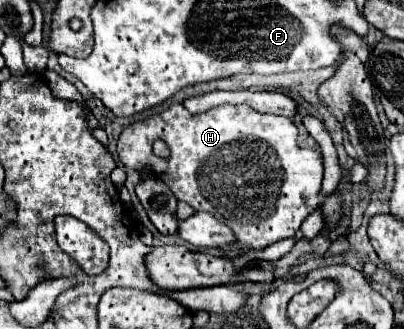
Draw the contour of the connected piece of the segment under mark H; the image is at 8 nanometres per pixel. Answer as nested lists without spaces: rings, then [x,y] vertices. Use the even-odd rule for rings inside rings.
[[[173,103],[163,113],[145,117],[123,129],[117,151],[125,167],[133,171],[149,169],[151,175],[173,189],[179,201],[189,203],[195,211],[213,213],[221,223],[235,231],[235,245],[265,249],[271,243],[293,237],[301,223],[321,205],[323,155],[315,149],[299,149],[297,141],[289,141],[281,131],[289,131],[281,115],[267,115],[249,105],[219,105],[205,113],[189,113],[183,103]],[[163,139],[169,149],[169,159],[153,157],[153,143]]]

